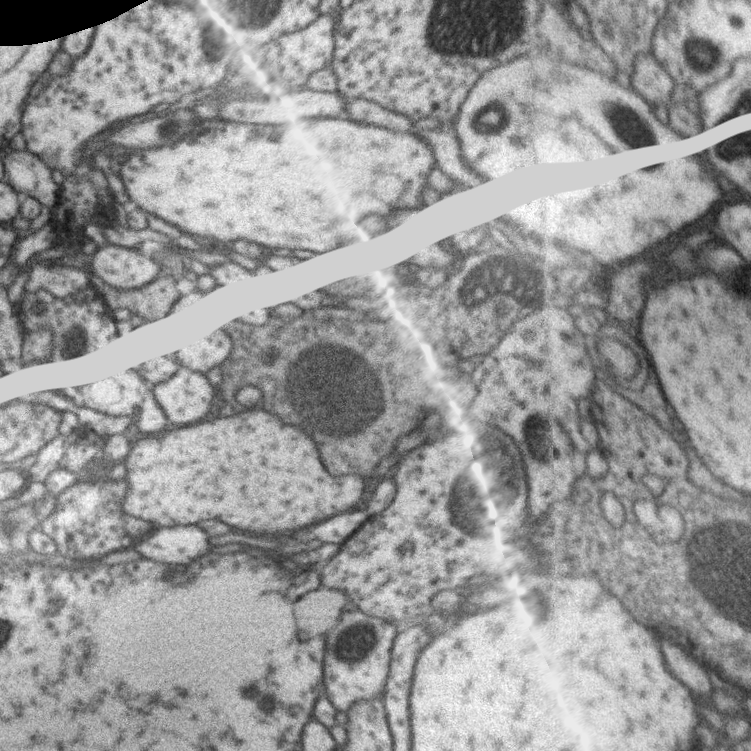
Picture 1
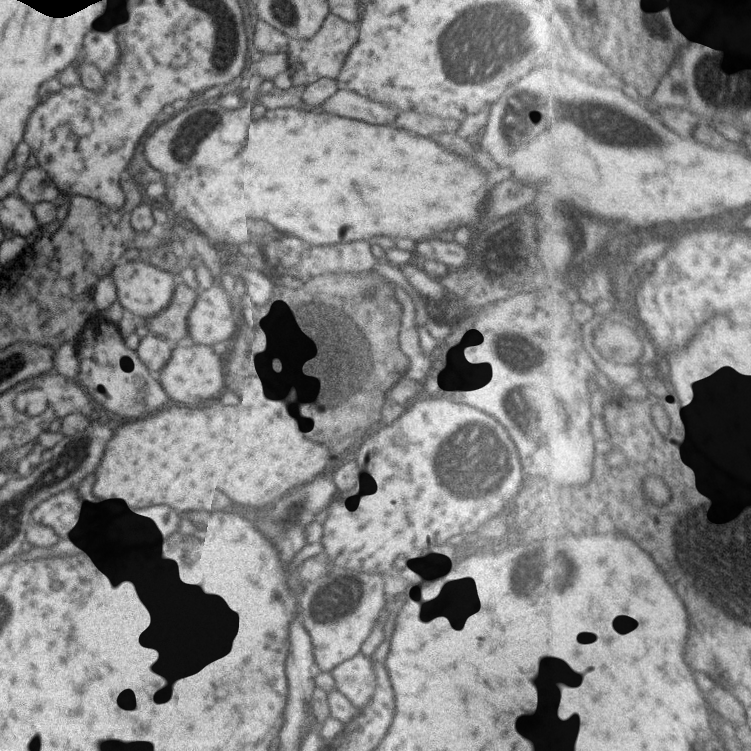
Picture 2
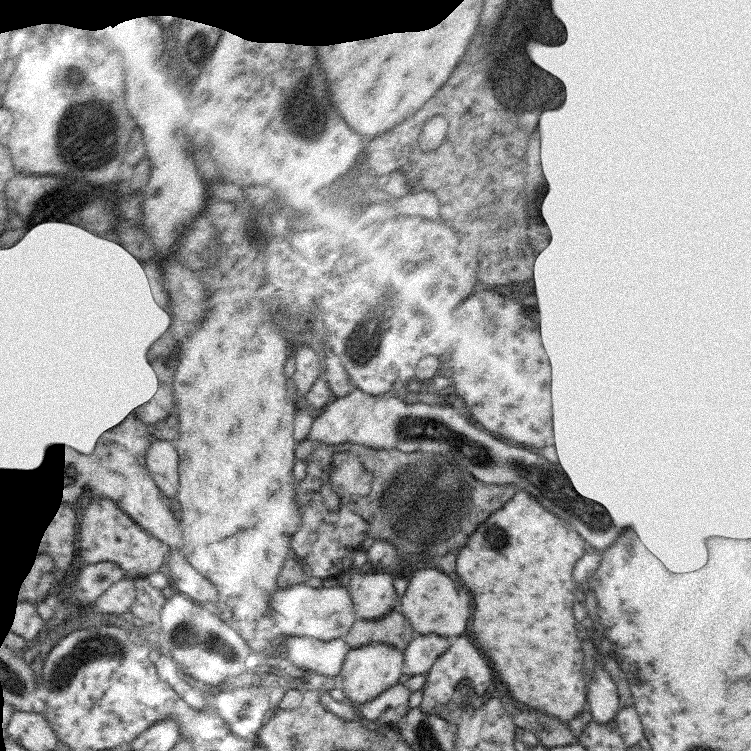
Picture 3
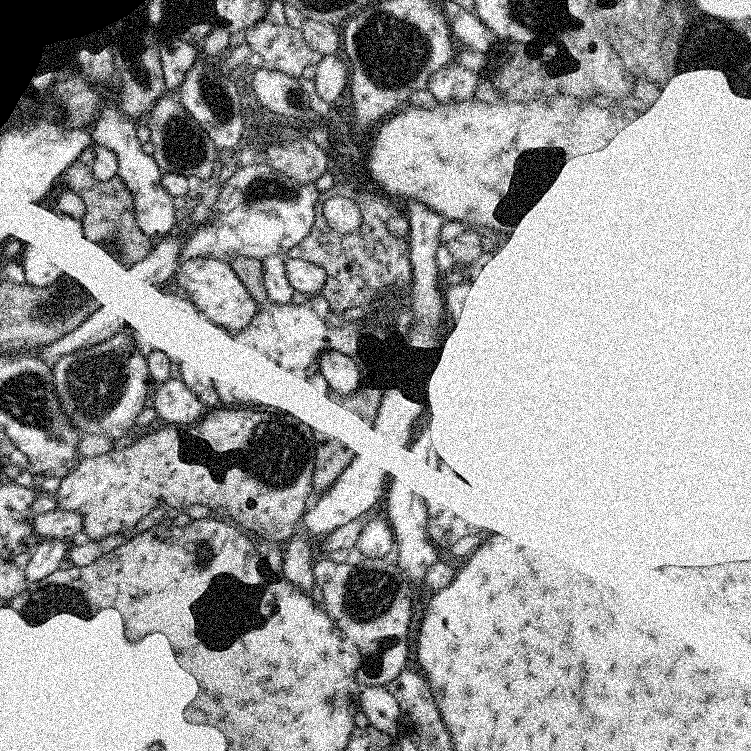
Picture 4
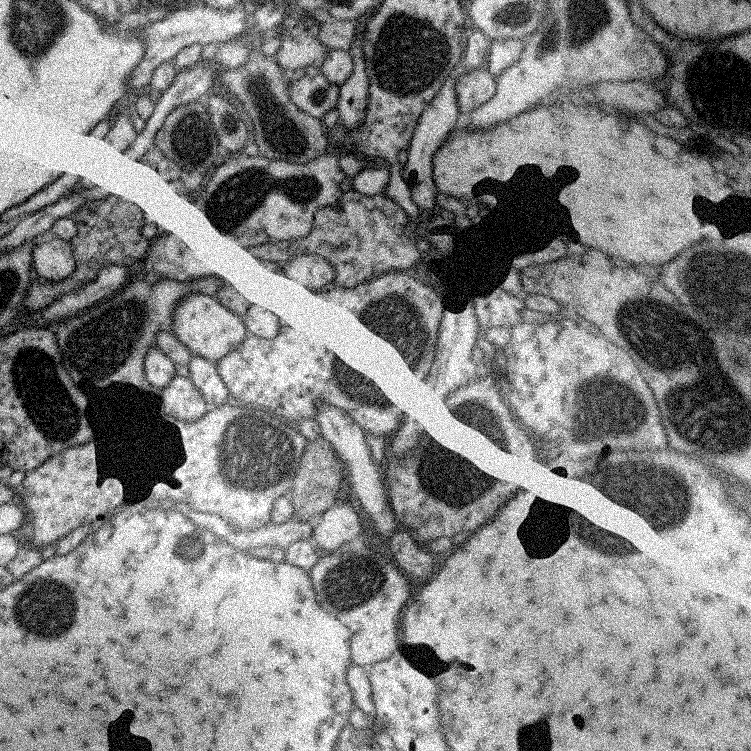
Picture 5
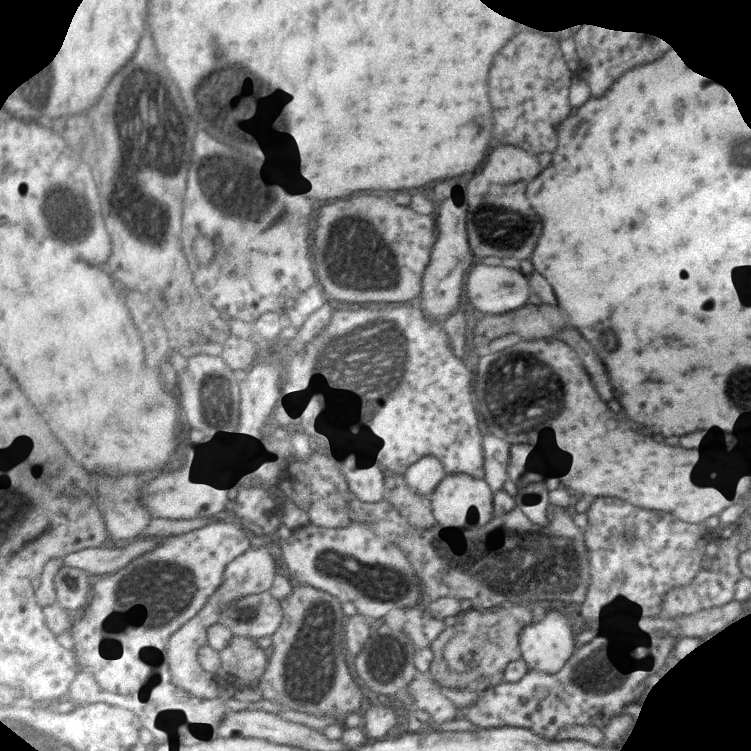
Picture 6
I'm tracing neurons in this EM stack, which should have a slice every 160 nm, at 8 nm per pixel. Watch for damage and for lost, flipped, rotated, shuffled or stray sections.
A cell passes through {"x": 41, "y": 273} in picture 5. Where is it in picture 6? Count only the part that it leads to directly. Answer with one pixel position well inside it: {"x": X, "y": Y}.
{"x": 546, "y": 645}

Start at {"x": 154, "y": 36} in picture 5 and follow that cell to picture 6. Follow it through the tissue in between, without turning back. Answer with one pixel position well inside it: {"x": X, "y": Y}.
{"x": 262, "y": 723}

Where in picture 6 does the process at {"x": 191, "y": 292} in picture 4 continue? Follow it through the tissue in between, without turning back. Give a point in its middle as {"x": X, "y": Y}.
{"x": 461, "y": 501}

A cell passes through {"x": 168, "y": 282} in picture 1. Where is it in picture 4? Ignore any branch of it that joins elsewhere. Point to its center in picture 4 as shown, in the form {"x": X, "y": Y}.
{"x": 250, "y": 271}

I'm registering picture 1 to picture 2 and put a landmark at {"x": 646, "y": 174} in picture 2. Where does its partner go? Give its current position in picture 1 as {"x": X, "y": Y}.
{"x": 637, "y": 181}

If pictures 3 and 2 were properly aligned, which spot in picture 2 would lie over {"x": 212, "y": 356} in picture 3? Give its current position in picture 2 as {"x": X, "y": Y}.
{"x": 500, "y": 177}

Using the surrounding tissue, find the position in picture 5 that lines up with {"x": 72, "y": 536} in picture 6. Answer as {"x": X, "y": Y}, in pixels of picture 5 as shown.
{"x": 521, "y": 55}

